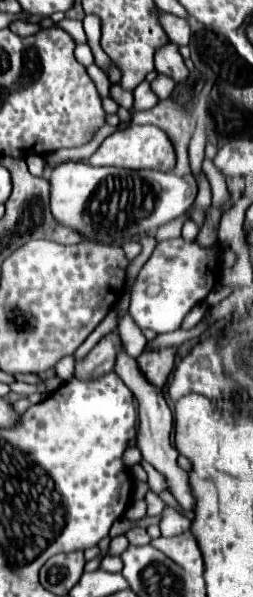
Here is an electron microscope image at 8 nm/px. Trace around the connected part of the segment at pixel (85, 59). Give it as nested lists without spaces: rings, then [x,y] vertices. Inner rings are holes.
[[[78,44],[78,46],[76,46],[76,60],[78,60],[82,66],[90,66],[90,64],[94,62],[94,56],[92,56],[88,44]]]

